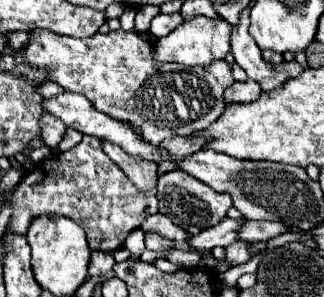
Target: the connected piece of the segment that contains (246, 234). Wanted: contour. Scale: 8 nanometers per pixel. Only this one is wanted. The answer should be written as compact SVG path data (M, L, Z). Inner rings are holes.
M246 220L240 230L240 240L246 240L250 244L254 242L266 242L270 238L276 238L280 234L286 234L290 226L282 222L268 222L268 220Z

